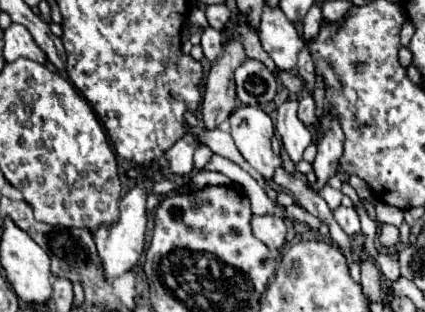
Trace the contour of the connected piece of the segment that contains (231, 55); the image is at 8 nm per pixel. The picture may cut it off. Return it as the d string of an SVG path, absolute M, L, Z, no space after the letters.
M234 35L230 41L226 41L224 53L222 57L216 59L206 83L206 91L202 99L202 121L206 129L216 129L236 109L238 97L234 85L234 71L244 61L246 61L246 53L242 41Z

